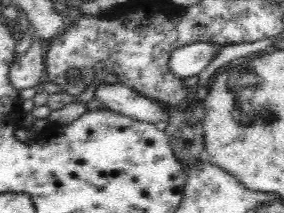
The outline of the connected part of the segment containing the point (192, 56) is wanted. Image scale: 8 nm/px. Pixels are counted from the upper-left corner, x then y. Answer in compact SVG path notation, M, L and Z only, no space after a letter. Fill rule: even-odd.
M196 42L178 47L168 57L168 68L174 76L180 79L198 76L208 66L214 51L218 51L218 44Z

